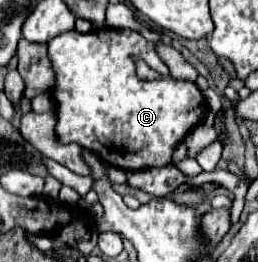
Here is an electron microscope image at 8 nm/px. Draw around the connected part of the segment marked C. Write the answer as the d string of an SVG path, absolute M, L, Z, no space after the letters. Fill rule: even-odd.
M96 28L86 34L78 30L68 30L52 40L48 40L48 58L54 70L54 86L50 96L56 102L56 136L62 144L78 144L90 150L108 166L136 172L146 168L162 168L172 162L172 152L176 146L204 120L208 104L204 94L194 82L174 80L168 66L158 58L154 44L148 42L136 30L122 28ZM136 58L144 60L152 70L160 74L158 80L140 80L136 74Z

